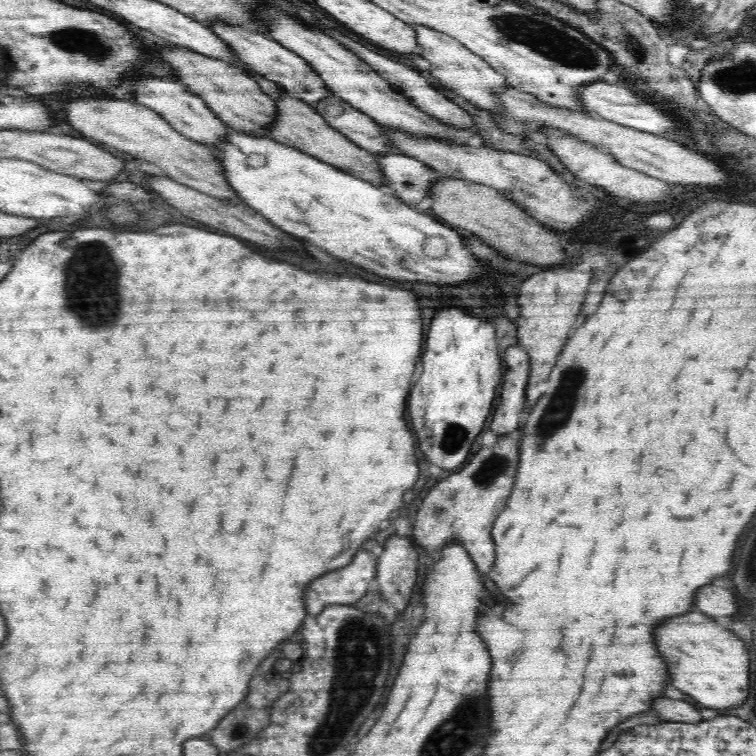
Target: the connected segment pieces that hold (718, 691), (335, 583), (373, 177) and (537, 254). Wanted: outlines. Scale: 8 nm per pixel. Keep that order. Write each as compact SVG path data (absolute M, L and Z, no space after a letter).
M700 612L684 614L678 618L670 618L656 628L656 644L660 654L668 660L672 686L690 694L706 708L732 708L742 704L750 696L750 654L746 650L744 640L740 640L734 632L726 630L706 614Z
M358 552L352 560L352 564L348 564L342 570L334 570L328 572L322 578L316 578L316 582L312 582L310 586L306 586L306 608L312 616L320 614L324 608L332 605L354 605L366 593L368 593L368 584L374 580L377 575L378 558L371 552Z
M289 95L286 98L280 98L280 100L274 99L274 103L276 103L276 120L268 128L270 138L284 146L290 146L316 157L321 162L335 166L341 171L346 171L356 178L371 182L377 187L380 187L380 184L384 184L382 165L380 165L378 157L374 153L359 147L340 131L328 125L324 117L316 112L314 106L304 101L290 98Z
M443 176L432 182L430 194L432 210L438 220L454 226L463 233L479 237L488 246L507 254L509 258L526 264L548 268L566 260L566 253L558 243L555 231L543 225L495 188Z

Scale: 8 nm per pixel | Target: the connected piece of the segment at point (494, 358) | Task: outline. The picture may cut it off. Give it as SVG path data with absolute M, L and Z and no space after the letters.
M444 308L430 324L426 352L422 356L422 376L414 384L408 400L408 416L414 438L424 458L443 471L460 468L472 450L472 442L484 428L503 380L503 362L498 356L496 332L486 318Z

